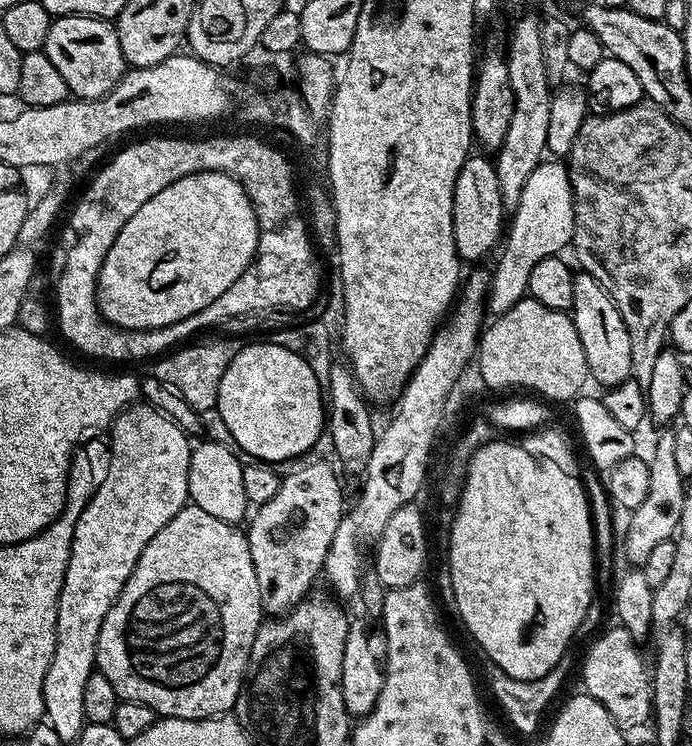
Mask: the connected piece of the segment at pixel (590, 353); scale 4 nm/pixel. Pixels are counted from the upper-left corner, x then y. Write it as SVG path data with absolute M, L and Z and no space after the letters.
M580 270L574 275L574 298L570 315L574 326L578 330L578 338L582 338L582 350L586 354L586 366L588 375L594 381L601 384L601 389L607 390L626 382L632 375L632 363L630 362L630 334L626 334L626 322L622 322L622 314L618 306L610 298L610 294L588 272Z

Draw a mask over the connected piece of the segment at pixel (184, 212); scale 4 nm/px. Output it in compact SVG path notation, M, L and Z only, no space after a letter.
M195 172L186 174L186 178L178 178L178 182L170 182L170 186L166 186L166 190L158 190L158 194L154 194L154 198L150 198L150 202L141 206L138 214L134 214L134 218L130 218L130 222L126 222L126 226L122 226L122 230L118 230L118 238L114 238L114 242L102 262L100 278L96 284L96 305L100 308L101 316L116 328L125 328L128 332L145 332L174 326L174 322L182 322L191 316L203 314L206 306L210 306L210 302L214 302L214 298L226 294L226 290L230 290L230 286L234 286L234 282L238 282L240 275L250 266L250 262L256 256L261 231L262 226L258 222L256 211L246 190L230 174Z

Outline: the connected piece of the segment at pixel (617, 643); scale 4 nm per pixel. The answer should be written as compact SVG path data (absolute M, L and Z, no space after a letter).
M613 626L609 632L604 632L592 644L588 657L584 660L584 688L583 691L593 696L614 718L614 722L625 730L640 728L644 723L649 723L652 716L652 677L650 675L649 661L644 661L640 653L641 645L630 638L630 634L619 626Z

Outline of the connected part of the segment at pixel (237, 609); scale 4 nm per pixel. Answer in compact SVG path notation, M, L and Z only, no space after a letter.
M189 503L142 550L142 558L134 566L134 574L122 586L122 594L110 606L106 618L102 622L102 630L98 630L98 646L96 647L96 667L106 674L106 679L114 685L114 690L120 695L121 701L142 702L142 706L150 706L157 717L182 718L183 720L211 720L213 716L223 716L231 713L240 697L240 689L244 686L244 671L250 658L250 646L254 646L254 638L262 623L260 607L260 591L258 577L254 575L254 562L250 558L250 546L247 535L237 525L222 522L222 518L214 518L214 514L206 514L197 504Z

